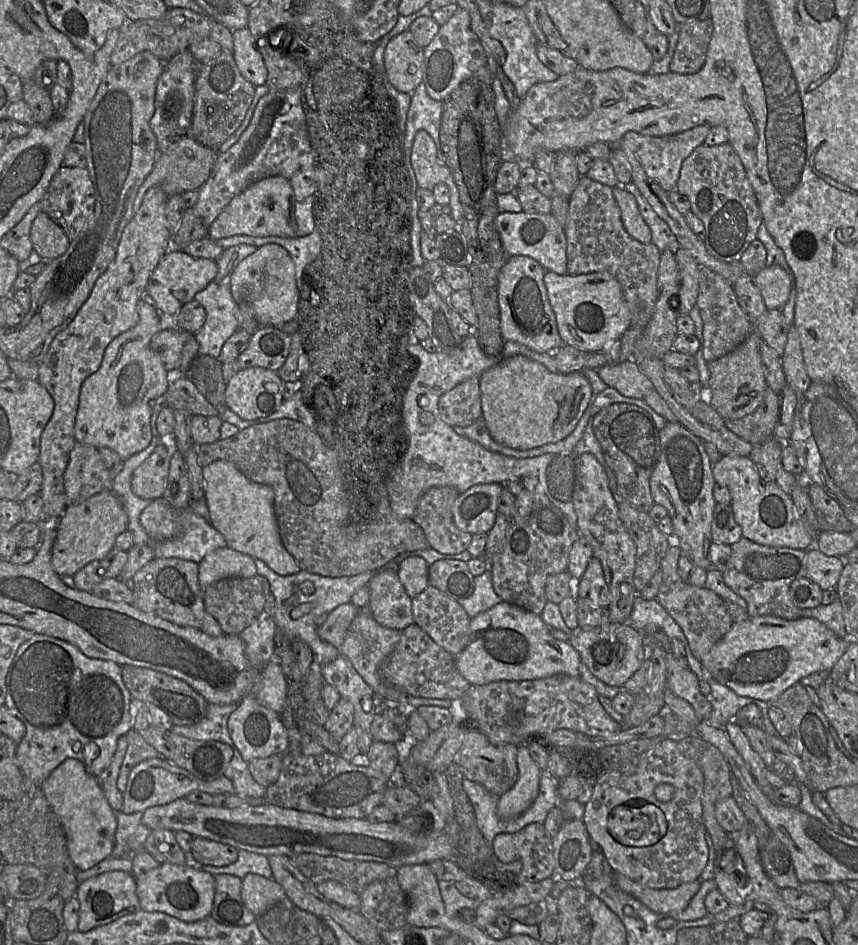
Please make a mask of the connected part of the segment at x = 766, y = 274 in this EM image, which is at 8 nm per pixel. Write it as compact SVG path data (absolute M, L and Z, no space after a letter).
M778 265L766 266L753 277L767 309L779 309L787 303L791 291L791 279Z

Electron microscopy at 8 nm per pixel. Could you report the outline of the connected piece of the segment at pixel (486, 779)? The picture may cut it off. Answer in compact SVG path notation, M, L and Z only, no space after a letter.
M465 722L466 735L456 762L465 778L483 785L489 792L500 797L517 782L519 770L517 764L518 746L514 744L495 745L473 724Z

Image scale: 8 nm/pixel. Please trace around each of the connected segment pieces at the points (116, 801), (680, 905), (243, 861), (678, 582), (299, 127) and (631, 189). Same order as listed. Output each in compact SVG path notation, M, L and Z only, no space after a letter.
M123 735L118 739L110 765L98 776L98 784L115 812L121 811L123 806L123 793L118 790L117 781L127 746L127 736Z
M614 871L615 885L638 899L657 914L670 916L683 911L698 892L702 880L682 884L673 889L652 889Z
M239 850L237 861L227 866L197 866L200 866L207 872L213 871L219 872L219 874L230 874L239 877L240 879L243 879L249 873L258 874L265 878L273 878L273 872L268 857L246 850Z
M677 544L669 545L660 565L662 581L656 600L679 625L691 652L701 662L712 646L729 631L733 621L726 602L721 597L712 590L688 584L681 579L678 573L680 554L681 550Z
M270 89L258 101L250 124L238 142L225 153L218 153L212 173L199 189L198 201L193 208L209 228L231 200L255 182L271 176L290 179L300 169L314 169L315 165L315 155L310 144L300 89Z
M634 183L628 184L619 184L621 188L625 189L629 193L631 193L638 204L639 211L649 226L652 234L652 243L656 245L660 252L669 250L674 254L680 248L680 244L676 238L676 236L672 233L668 224L661 219L649 205L649 203L645 200L645 198L640 194L637 187Z

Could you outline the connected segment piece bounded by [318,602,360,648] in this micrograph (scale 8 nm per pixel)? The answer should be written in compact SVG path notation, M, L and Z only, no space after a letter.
M352 602L339 605L328 615L326 622L318 627L318 636L323 641L339 648L359 611L360 608Z

